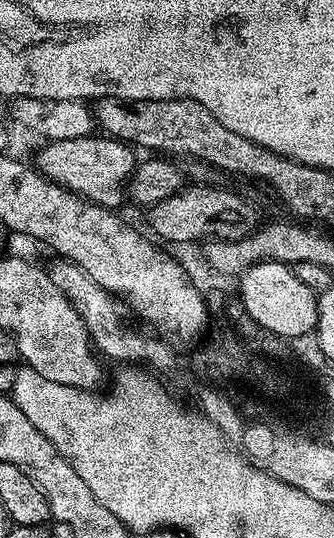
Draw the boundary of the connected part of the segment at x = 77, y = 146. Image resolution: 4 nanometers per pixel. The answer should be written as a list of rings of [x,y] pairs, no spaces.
[[[88,137],[48,142],[39,151],[37,167],[52,183],[66,187],[68,191],[78,195],[88,203],[98,203],[100,207],[119,209],[129,191],[129,184],[137,168],[136,152],[128,144],[110,137]]]

